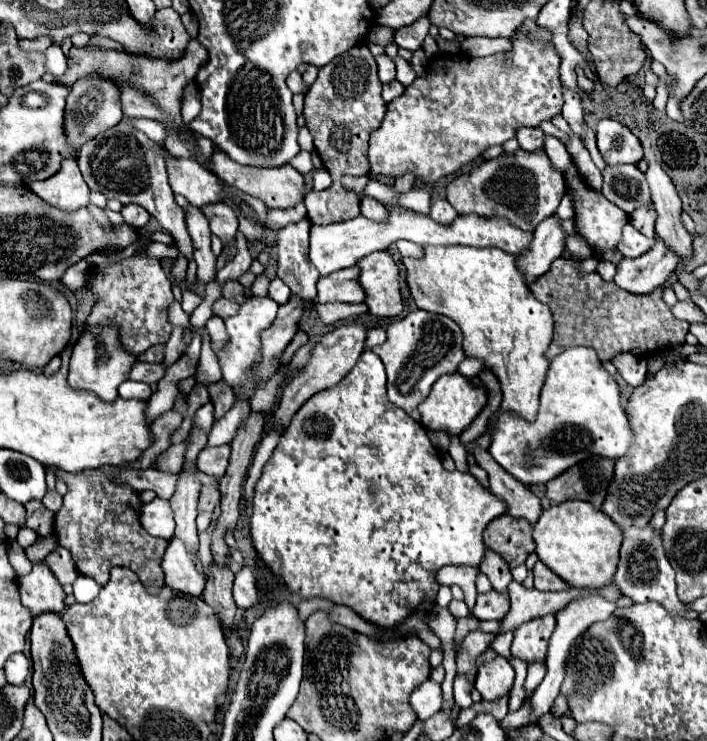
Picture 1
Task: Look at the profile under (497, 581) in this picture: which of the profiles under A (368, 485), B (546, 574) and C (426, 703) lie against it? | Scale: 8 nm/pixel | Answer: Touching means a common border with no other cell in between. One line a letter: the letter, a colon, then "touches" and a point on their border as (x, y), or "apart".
A: touches (483, 557)
B: apart
C: apart

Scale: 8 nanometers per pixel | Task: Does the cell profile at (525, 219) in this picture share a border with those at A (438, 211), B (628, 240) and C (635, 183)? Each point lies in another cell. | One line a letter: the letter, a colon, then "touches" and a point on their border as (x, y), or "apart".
A: touches (452, 205)
B: apart
C: apart

